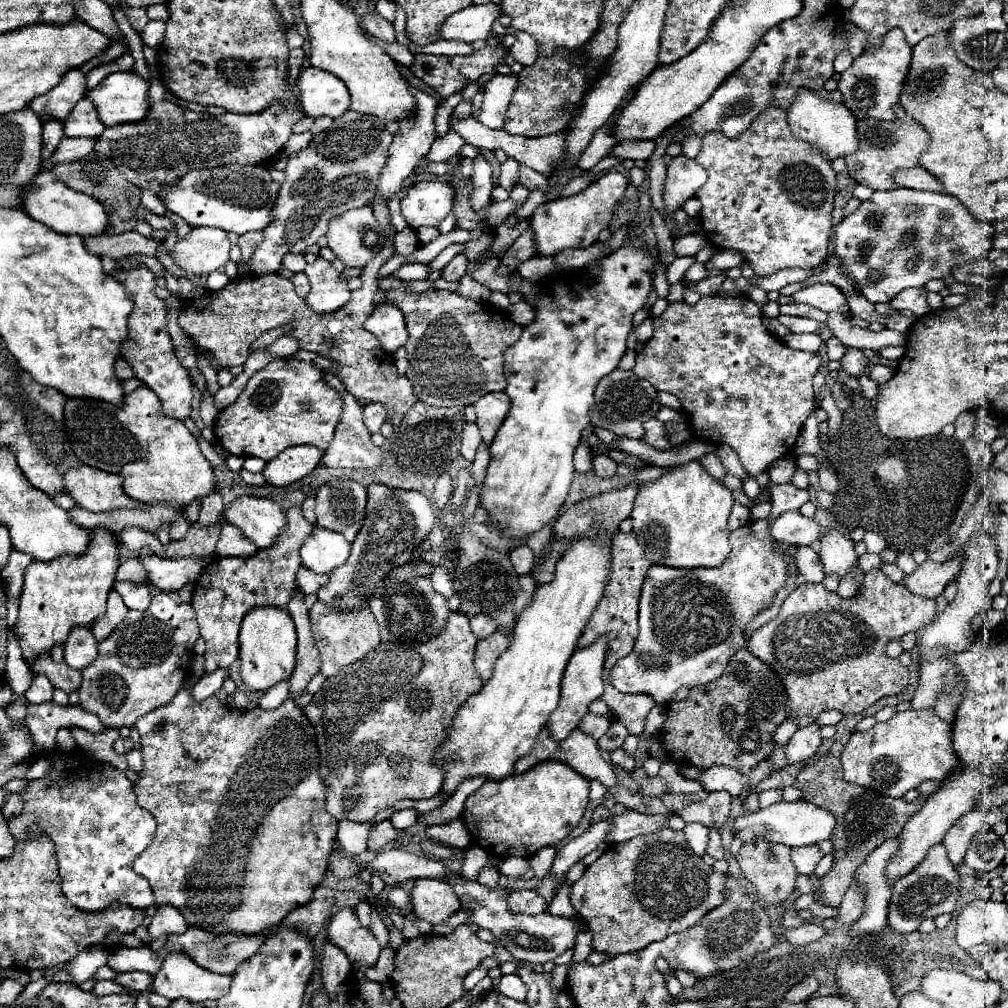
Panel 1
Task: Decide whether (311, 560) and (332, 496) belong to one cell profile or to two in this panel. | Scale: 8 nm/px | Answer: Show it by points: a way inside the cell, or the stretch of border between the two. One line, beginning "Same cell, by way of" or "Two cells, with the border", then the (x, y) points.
Two cells, with the border (316, 525), (328, 528), (329, 530), (340, 532), (345, 537), (345, 540), (351, 543)

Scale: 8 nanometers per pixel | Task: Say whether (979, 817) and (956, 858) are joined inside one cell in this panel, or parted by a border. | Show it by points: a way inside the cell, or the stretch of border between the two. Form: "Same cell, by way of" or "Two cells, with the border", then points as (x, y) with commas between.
Same cell, by way of (962, 838)

